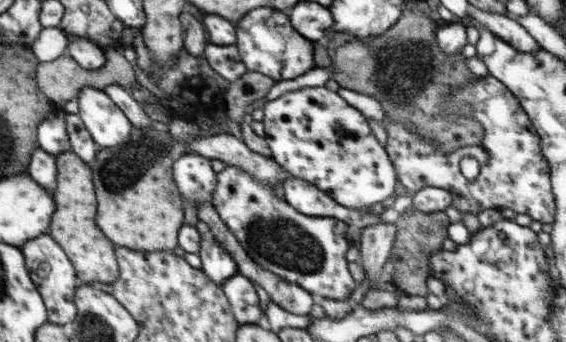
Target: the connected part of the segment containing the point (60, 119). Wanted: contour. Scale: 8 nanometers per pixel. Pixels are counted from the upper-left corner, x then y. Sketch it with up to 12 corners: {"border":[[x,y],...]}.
{"border":[[65,111],[39,123],[39,149],[56,157],[71,151]]}

